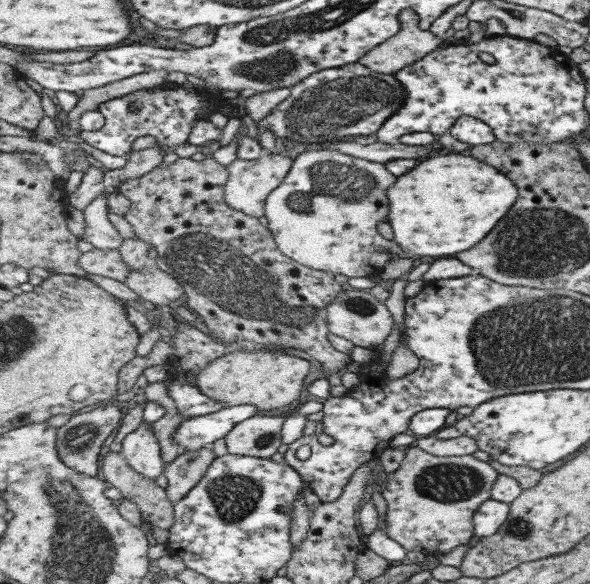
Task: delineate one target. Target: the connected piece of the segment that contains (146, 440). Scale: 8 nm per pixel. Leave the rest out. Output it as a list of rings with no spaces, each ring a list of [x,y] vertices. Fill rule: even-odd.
[[[141,422],[135,432],[128,434],[122,453],[128,463],[145,478],[157,480],[159,476],[165,475],[165,454],[162,452],[159,436],[153,432],[153,422]]]

